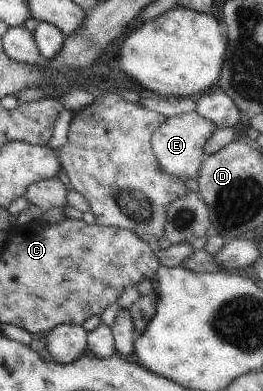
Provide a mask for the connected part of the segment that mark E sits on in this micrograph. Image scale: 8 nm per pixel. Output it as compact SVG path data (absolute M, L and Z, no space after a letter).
M196 111L168 117L165 123L162 123L161 127L153 133L151 140L152 150L156 154L161 169L183 181L193 179L193 177L197 178L199 169L205 160L203 149L209 139L215 135L217 128L213 121L201 117Z

